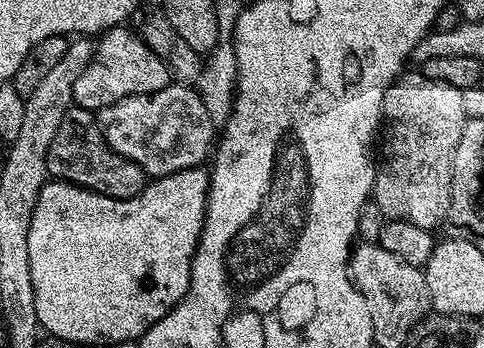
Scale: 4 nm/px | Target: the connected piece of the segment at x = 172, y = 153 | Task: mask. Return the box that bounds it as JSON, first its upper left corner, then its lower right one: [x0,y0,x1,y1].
[97,82,217,178]

